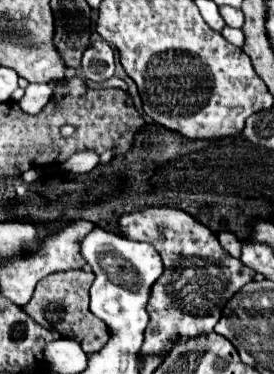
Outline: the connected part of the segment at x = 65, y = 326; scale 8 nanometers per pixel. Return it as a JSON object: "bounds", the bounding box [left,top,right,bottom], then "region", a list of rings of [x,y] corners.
{"bounds":[24,270,108,354],"region":[[[68,270],[68,272],[54,272],[46,276],[34,290],[32,300],[24,306],[24,310],[44,328],[56,330],[62,338],[72,338],[82,344],[82,350],[86,354],[92,354],[100,350],[106,344],[108,328],[102,320],[98,320],[90,308],[90,296],[88,290],[94,282],[94,274],[86,270]]]}

